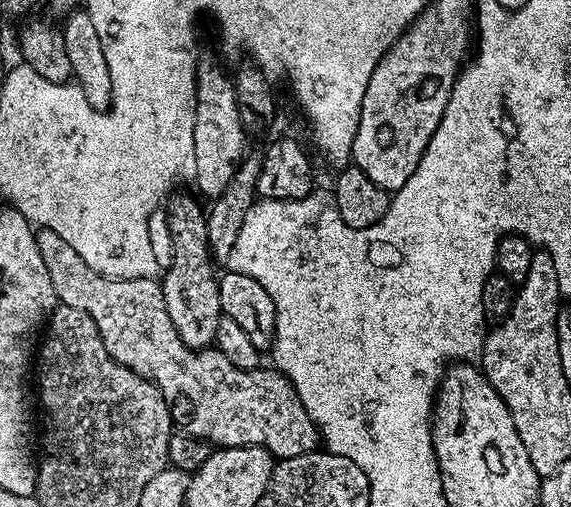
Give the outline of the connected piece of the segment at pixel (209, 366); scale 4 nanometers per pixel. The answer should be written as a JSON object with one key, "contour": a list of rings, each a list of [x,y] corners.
{"contour":[[[39,229],[35,231],[35,240],[37,241],[37,249],[41,249],[41,261],[45,261],[45,269],[49,269],[49,281],[53,281],[56,300],[65,305],[73,305],[73,309],[82,309],[85,313],[89,313],[89,317],[93,317],[93,321],[97,325],[97,333],[101,333],[101,341],[105,341],[105,349],[109,349],[109,357],[113,357],[113,361],[133,369],[133,373],[145,377],[150,383],[155,383],[157,389],[161,389],[165,401],[171,408],[171,422],[178,430],[198,439],[204,439],[204,441],[219,449],[225,447],[263,447],[270,455],[274,455],[276,460],[301,457],[320,446],[321,436],[318,427],[315,426],[314,421],[309,417],[309,413],[305,413],[305,405],[301,405],[301,397],[297,397],[293,385],[281,372],[274,369],[268,369],[268,371],[263,371],[264,369],[256,369],[254,371],[237,369],[237,365],[233,365],[233,361],[229,361],[229,357],[225,357],[225,353],[221,353],[217,349],[195,351],[189,345],[185,345],[185,341],[181,341],[177,329],[173,329],[173,321],[169,318],[169,309],[165,309],[165,297],[163,296],[162,286],[155,279],[137,279],[134,277],[110,279],[101,273],[97,273],[95,268],[89,266],[87,260],[80,257],[79,251],[73,249],[71,243],[66,243],[61,235],[46,229]]]}

